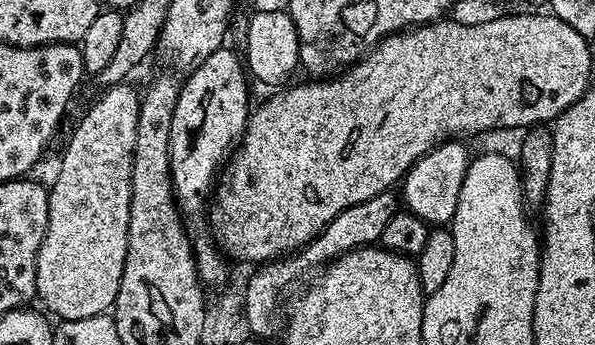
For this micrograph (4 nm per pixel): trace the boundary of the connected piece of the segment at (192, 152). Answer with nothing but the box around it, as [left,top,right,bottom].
[169,48,249,214]

